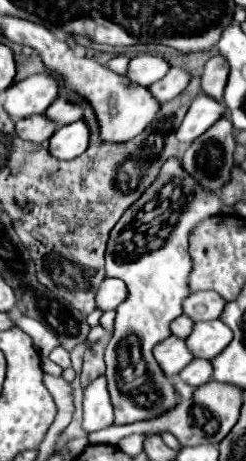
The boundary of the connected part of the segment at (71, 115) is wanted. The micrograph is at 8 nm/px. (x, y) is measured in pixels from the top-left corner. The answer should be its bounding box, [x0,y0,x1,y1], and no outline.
[46,97,82,127]

